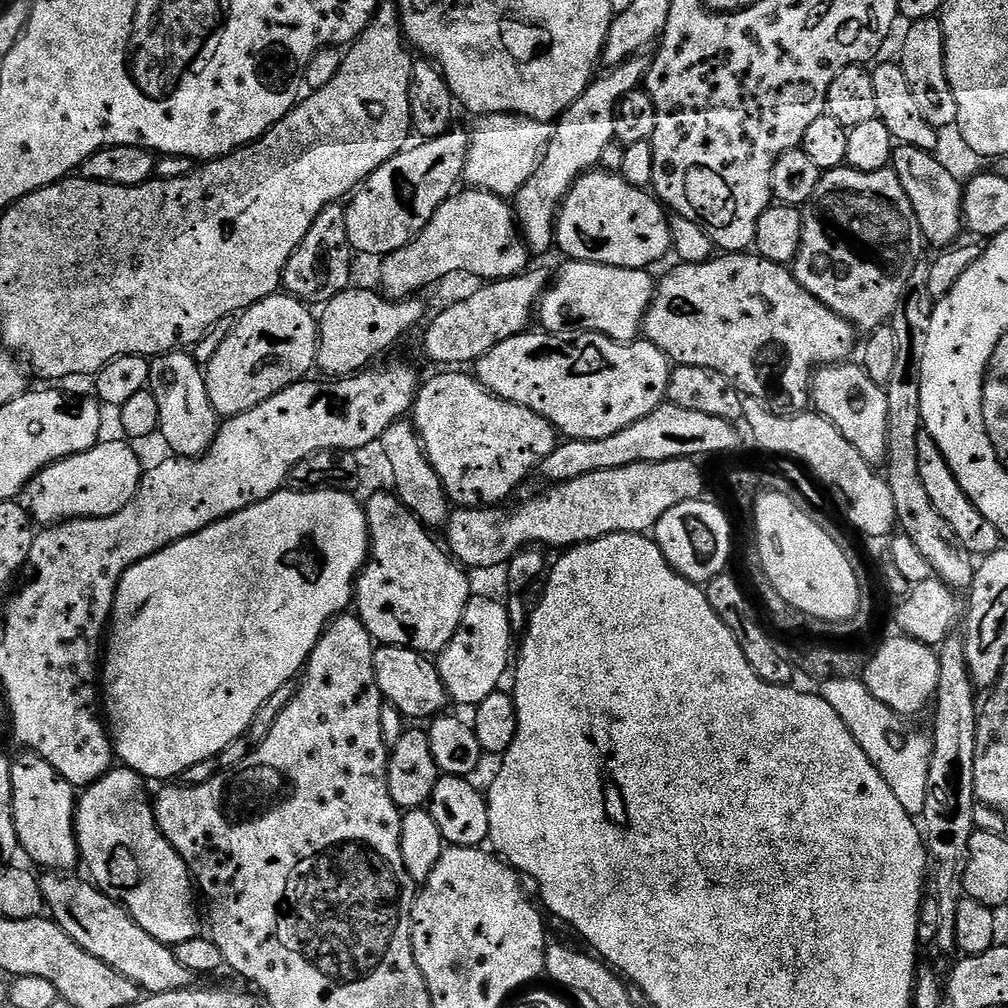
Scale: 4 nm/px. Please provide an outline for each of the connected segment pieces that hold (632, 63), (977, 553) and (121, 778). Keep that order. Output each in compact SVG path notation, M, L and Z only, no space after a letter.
M641 54L631 56L626 62L609 67L608 73L605 76L603 74L597 75L589 84L588 89L555 121L552 136L544 148L544 155L539 166L526 182L526 186L522 186L522 190L518 190L514 197L514 215L529 253L553 251L556 239L556 215L560 212L560 205L563 204L564 197L568 195L568 191L576 185L576 181L584 173L593 171L599 165L602 150L606 150L606 146L615 141L616 109L620 106L620 99L626 94L637 91L642 82L647 81L649 63L649 57Z
M921 434L918 438L918 474L922 474L922 486L926 486L926 495L930 497L930 502L934 502L934 510L938 510L942 518L946 518L950 530L958 534L958 542L962 542L962 546L966 546L966 550L970 550L973 557L983 558L991 552L1000 551L1002 541L998 530L990 522L986 522L978 506L974 506L974 502L968 500L962 486L958 486L942 450L938 450L934 438L927 434Z
M116 766L113 767L112 771L107 772L101 780L89 784L87 788L83 789L83 791L79 793L76 801L76 841L80 847L80 858L83 867L88 867L89 874L87 873L87 875L90 877L91 883L95 884L97 888L103 890L110 899L121 904L122 907L134 918L134 922L138 922L138 926L142 926L142 930L146 930L146 934L150 934L158 942L162 942L169 946L175 946L182 942L186 942L190 938L194 938L201 931L201 921L200 924L196 921L196 900L198 904L198 896L194 891L194 881L191 872L188 871L186 862L178 855L178 853L176 853L174 846L170 846L170 842L162 833L160 833L160 829L156 827L154 804L150 799L150 796L148 800L148 792L144 789L144 784L146 785L145 777L141 776L140 773L133 772L131 768Z

